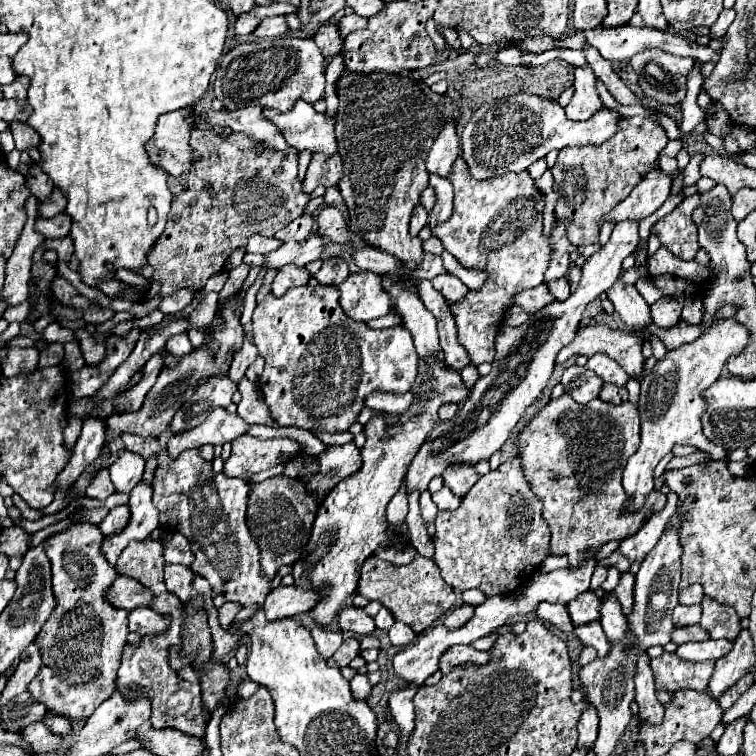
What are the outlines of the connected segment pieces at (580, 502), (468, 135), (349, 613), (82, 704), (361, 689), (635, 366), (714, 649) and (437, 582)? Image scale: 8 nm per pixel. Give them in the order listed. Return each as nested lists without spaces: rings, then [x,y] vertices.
[[[562,394],[558,400],[552,400],[548,406],[542,408],[538,416],[532,418],[532,422],[522,430],[518,442],[520,442],[522,468],[526,472],[526,478],[530,478],[530,486],[534,494],[544,502],[542,512],[552,530],[550,552],[566,554],[572,566],[576,566],[582,560],[586,550],[600,548],[610,540],[622,540],[628,534],[636,534],[642,526],[644,514],[648,510],[660,512],[666,504],[666,496],[662,492],[652,492],[646,500],[644,512],[636,512],[636,514],[620,512],[626,502],[626,492],[622,488],[622,470],[640,444],[640,416],[636,404],[632,402],[624,402],[616,406],[600,398],[594,398],[590,404],[582,406],[574,402],[570,396]]]
[[[514,94],[508,98],[498,98],[494,102],[482,104],[470,118],[470,122],[464,126],[462,132],[462,160],[468,164],[472,178],[486,180],[494,176],[502,176],[504,172],[524,172],[530,164],[534,164],[540,158],[546,158],[550,150],[562,150],[568,146],[582,146],[582,144],[602,144],[618,130],[618,112],[602,108],[594,116],[590,116],[584,122],[574,122],[566,116],[564,108],[554,102],[540,98],[536,94]]]
[[[346,606],[344,610],[340,610],[340,614],[338,614],[338,626],[342,630],[352,630],[352,632],[358,632],[362,636],[376,634],[374,618],[368,616],[362,608],[356,608],[356,606]]]
[[[72,524],[46,540],[46,556],[52,564],[52,588],[56,608],[42,626],[38,646],[42,648],[42,668],[30,682],[28,692],[48,708],[48,712],[86,720],[94,708],[114,694],[114,676],[128,636],[128,612],[106,604],[104,592],[118,576],[100,552],[104,536],[98,526]]]
[[[356,674],[350,680],[350,688],[352,688],[354,700],[366,700],[370,696],[370,692],[372,692],[372,684],[368,682],[368,676],[360,676],[360,674]]]
[[[588,324],[586,328],[580,328],[574,342],[562,348],[562,352],[556,356],[556,364],[564,364],[574,354],[606,354],[612,360],[616,360],[632,380],[642,378],[644,374],[644,356],[642,356],[642,338],[624,332],[624,330],[610,330],[606,324]]]
[[[706,640],[706,642],[688,642],[680,644],[676,656],[690,662],[704,662],[704,660],[718,660],[732,650],[734,642],[730,640]]]
[[[420,554],[408,566],[394,566],[390,562],[370,556],[362,568],[360,576],[360,594],[368,600],[378,600],[390,610],[394,620],[408,624],[416,634],[422,634],[434,620],[450,610],[454,604],[454,590],[444,582],[438,572],[438,566],[432,560],[422,558]]]

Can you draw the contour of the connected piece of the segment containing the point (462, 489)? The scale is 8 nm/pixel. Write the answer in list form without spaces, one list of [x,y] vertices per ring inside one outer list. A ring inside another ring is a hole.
[[[452,464],[442,474],[444,484],[456,492],[458,496],[466,496],[466,492],[480,480],[480,474],[476,472],[474,464]]]

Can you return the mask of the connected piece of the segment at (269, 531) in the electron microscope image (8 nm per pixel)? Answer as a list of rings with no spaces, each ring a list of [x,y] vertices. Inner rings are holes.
[[[274,476],[252,484],[248,500],[248,528],[260,546],[260,564],[266,576],[274,578],[282,564],[294,564],[308,544],[318,502],[296,478]]]

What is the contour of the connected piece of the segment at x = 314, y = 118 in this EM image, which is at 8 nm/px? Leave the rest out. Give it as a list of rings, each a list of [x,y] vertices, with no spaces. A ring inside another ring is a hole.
[[[298,100],[298,104],[294,104],[288,112],[262,108],[262,118],[270,120],[282,132],[286,142],[300,152],[308,150],[310,154],[320,152],[328,156],[336,152],[336,118],[326,118],[324,114],[318,114],[304,100]]]

